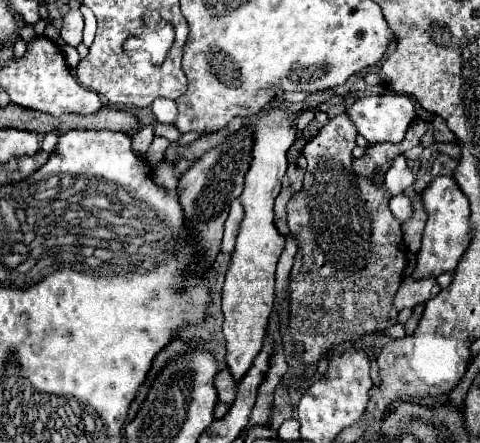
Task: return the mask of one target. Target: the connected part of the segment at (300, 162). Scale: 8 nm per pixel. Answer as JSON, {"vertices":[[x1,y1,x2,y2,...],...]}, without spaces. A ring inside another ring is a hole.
{"vertices":[[300,156,294,164,288,166,288,178,290,178,290,186,294,192,298,192,302,188,302,178,304,178,304,170,306,170,306,160]]}

